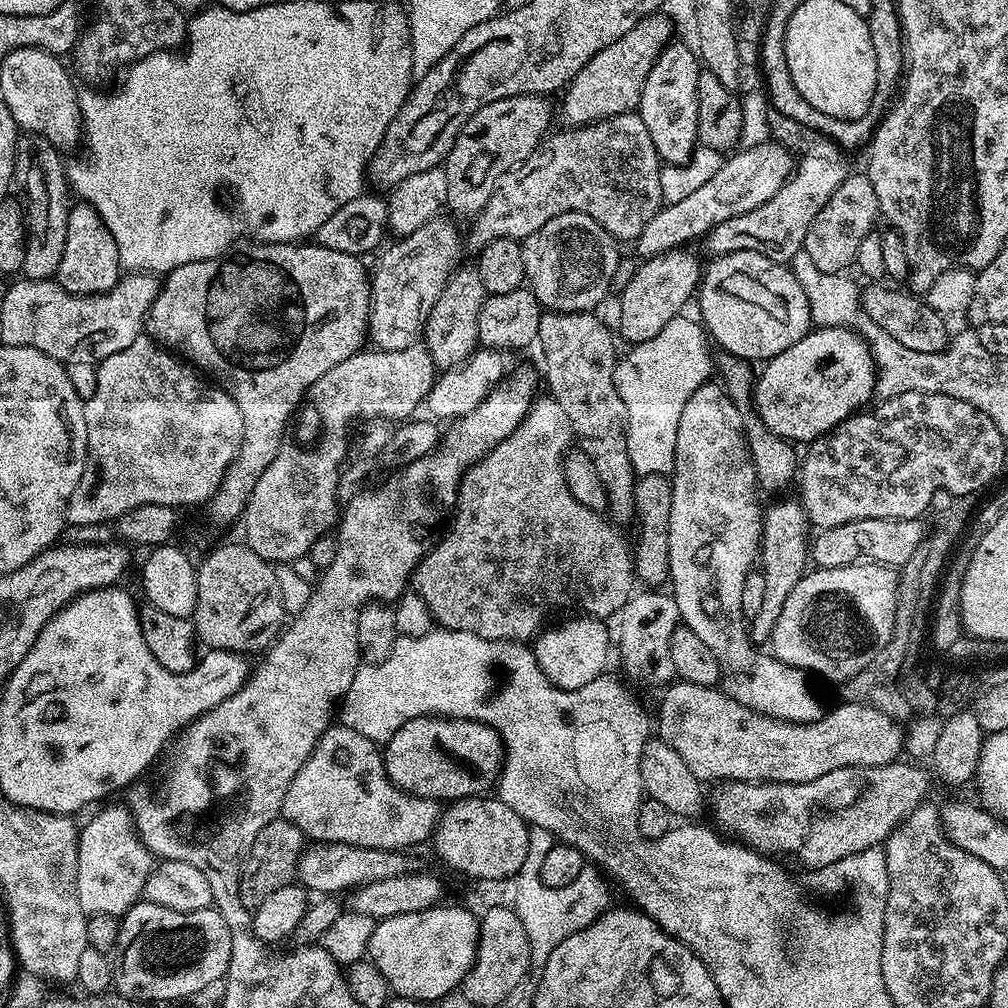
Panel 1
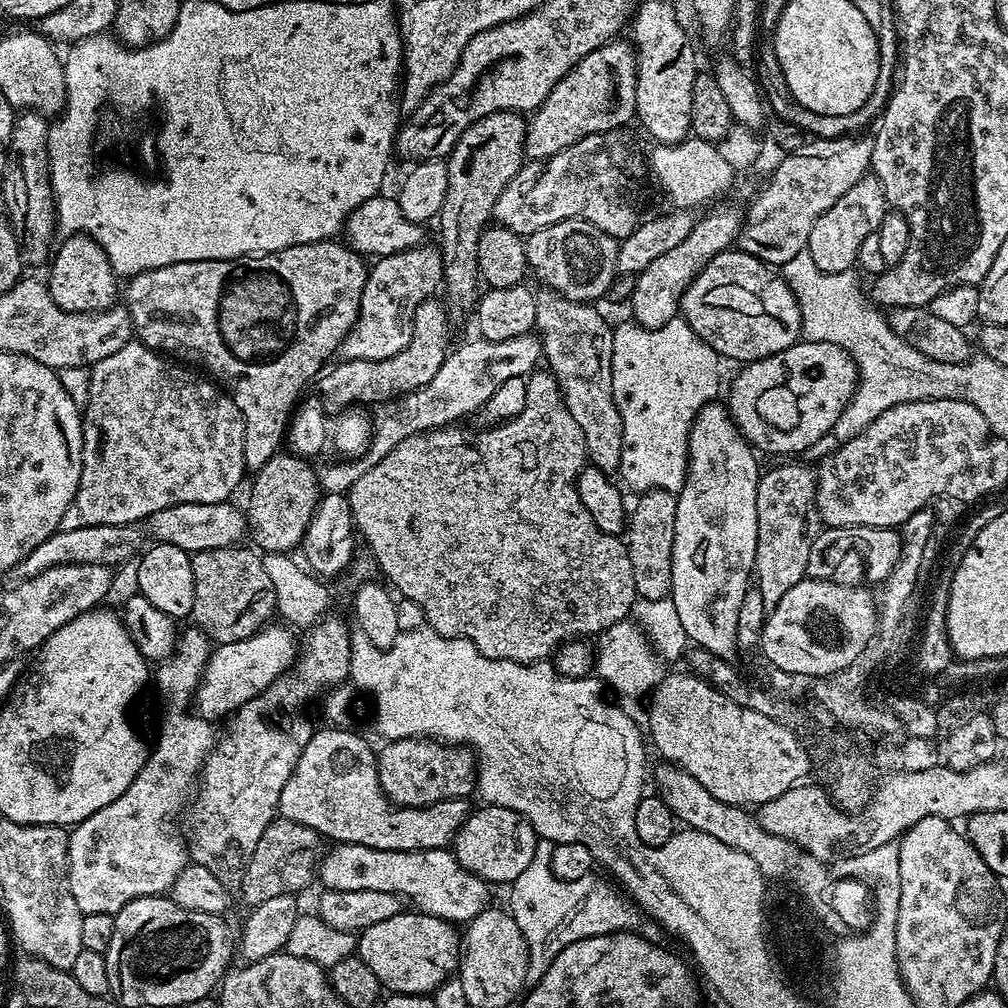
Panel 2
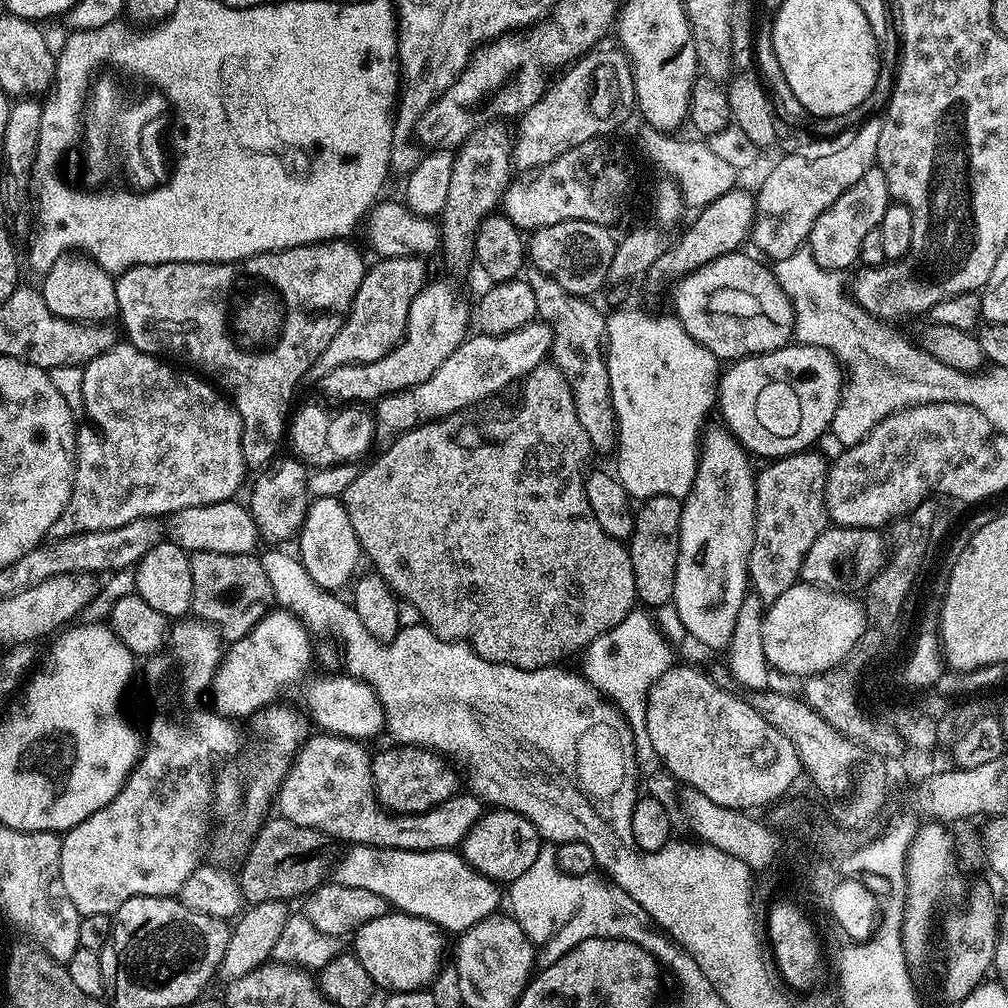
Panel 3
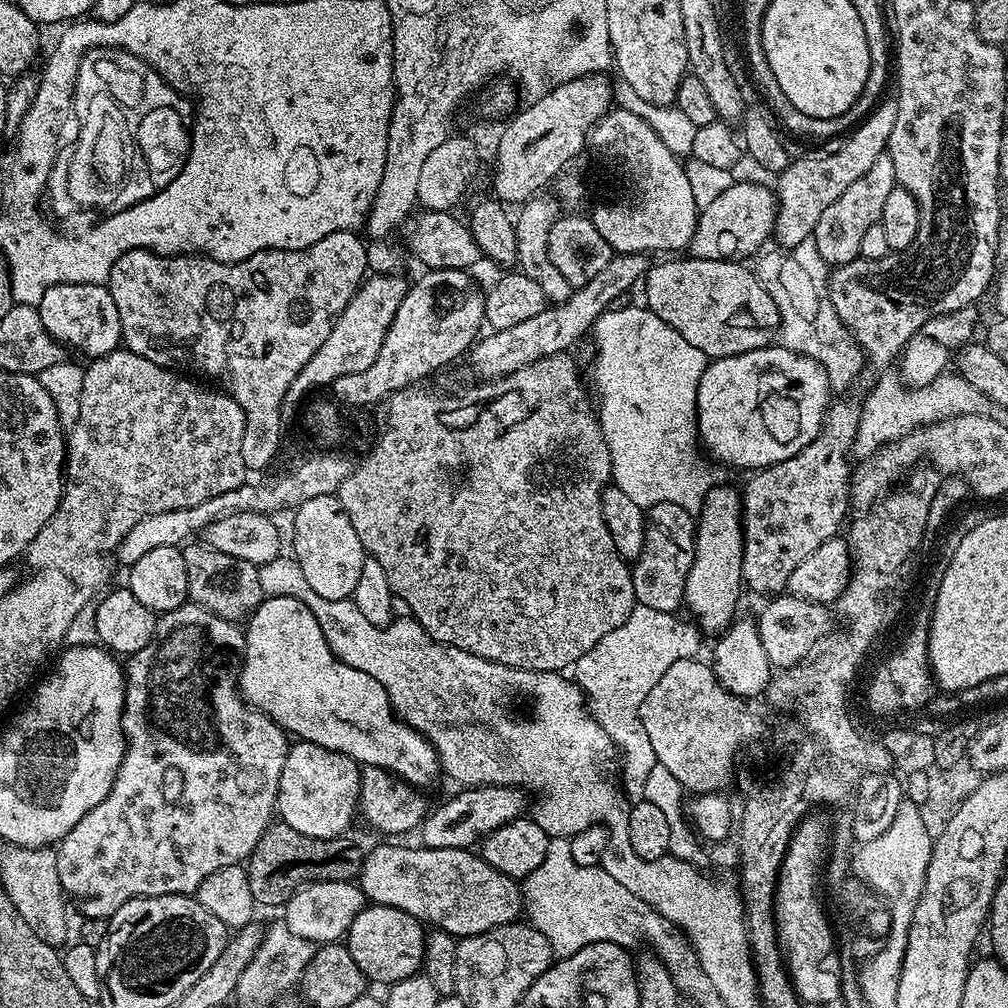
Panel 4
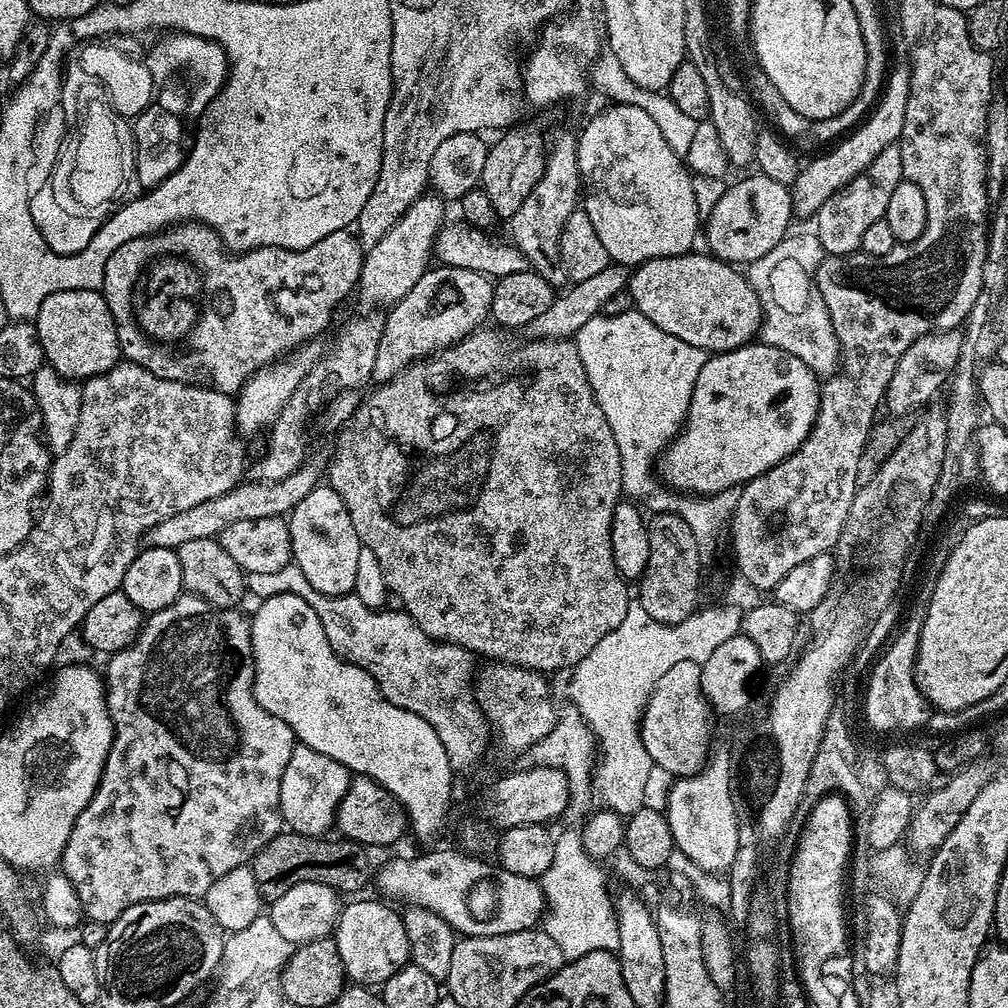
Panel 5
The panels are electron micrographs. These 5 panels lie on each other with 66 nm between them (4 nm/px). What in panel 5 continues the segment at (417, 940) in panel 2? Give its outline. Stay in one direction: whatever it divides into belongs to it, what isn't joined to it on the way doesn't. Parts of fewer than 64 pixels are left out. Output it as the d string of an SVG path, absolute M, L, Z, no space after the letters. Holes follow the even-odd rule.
M364 898L353 899L353 904L345 903L340 909L334 933L338 958L342 958L345 977L353 985L383 986L409 963L412 943L406 938L403 915L395 912L391 903L360 899Z

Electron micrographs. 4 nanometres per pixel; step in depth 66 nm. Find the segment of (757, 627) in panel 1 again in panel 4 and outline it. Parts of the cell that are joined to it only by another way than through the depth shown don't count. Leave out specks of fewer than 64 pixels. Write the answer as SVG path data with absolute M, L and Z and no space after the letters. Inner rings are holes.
M840 400L829 403L828 415L824 417L824 427L814 439L808 443L802 450L798 450L798 454L794 454L794 458L786 458L786 462L778 462L772 464L768 468L761 468L755 473L756 476L749 482L745 488L742 488L743 499L743 528L744 528L744 553L742 554L741 574L743 583L746 585L747 591L757 592L763 598L772 598L777 594L783 593L790 582L790 574L794 574L794 566L798 566L808 557L814 554L814 550L818 550L818 546L822 546L822 542L833 539L837 535L836 532L840 528L840 523L844 520L844 515L850 512L850 501L848 498L848 486L850 483L850 453L852 450L852 439L858 434L858 422L860 421L860 404L854 402L851 404L848 400Z

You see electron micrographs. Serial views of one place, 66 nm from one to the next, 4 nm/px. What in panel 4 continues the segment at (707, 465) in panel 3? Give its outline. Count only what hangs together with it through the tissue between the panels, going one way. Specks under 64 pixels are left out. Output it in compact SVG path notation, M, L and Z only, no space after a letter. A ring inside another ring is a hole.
M730 486L711 487L705 495L704 504L698 514L695 558L687 575L684 591L685 607L692 612L692 617L701 631L718 634L724 631L737 615L736 606L744 586L742 554L744 553L743 499L741 493Z

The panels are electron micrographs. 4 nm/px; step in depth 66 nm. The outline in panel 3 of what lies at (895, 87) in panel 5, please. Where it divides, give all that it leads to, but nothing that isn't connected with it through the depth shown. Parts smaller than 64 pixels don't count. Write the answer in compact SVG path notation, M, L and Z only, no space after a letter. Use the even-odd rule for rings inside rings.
M868 118L848 136L853 135L841 148L836 148L833 152L820 152L817 156L803 156L800 152L792 152L789 156L782 157L769 170L768 177L756 196L756 221L752 224L750 237L751 243L756 243L769 256L769 261L790 258L790 254L805 247L810 230L814 230L814 222L818 222L818 214L822 214L822 210L838 202L838 198L842 198L842 194L846 194L846 190L850 190L850 186L854 186L854 182L858 182L858 178L862 178L862 174L866 174L866 170L870 170L876 164L878 138L882 134L883 125L883 119Z

